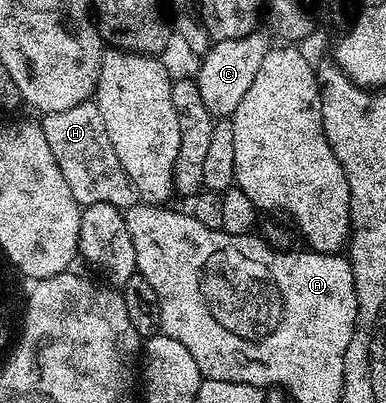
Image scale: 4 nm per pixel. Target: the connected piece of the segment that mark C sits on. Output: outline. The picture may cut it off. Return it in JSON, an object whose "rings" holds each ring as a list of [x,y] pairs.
{"rings":[[[255,29],[244,37],[235,39],[220,39],[211,46],[210,50],[201,58],[196,74],[196,82],[200,89],[200,97],[204,97],[204,105],[209,108],[210,114],[217,118],[227,118],[233,113],[244,93],[252,85],[256,73],[260,69],[264,57],[272,50],[272,39],[262,29]]]}

